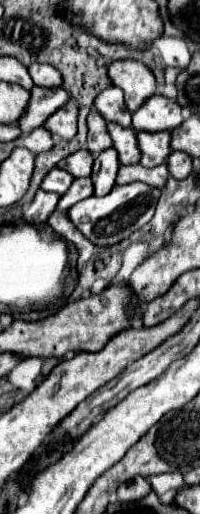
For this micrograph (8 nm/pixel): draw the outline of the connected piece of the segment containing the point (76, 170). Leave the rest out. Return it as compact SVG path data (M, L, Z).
M79 149L71 157L63 159L57 167L69 171L73 177L89 177L91 169L93 169L93 161L95 161L95 157L87 149Z

